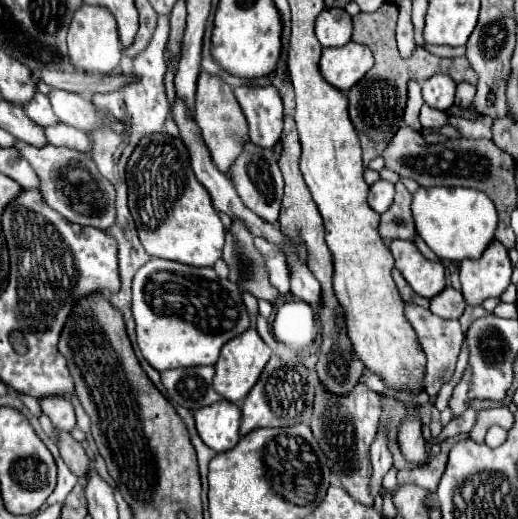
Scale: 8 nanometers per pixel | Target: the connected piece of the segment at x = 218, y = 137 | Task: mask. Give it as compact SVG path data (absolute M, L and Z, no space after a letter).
M200 73L198 89L196 89L194 119L202 131L202 139L212 155L214 165L228 175L228 167L232 167L236 155L244 151L244 143L250 143L250 139L248 139L248 123L244 119L244 113L240 111L240 105L236 103L232 89L220 77Z

